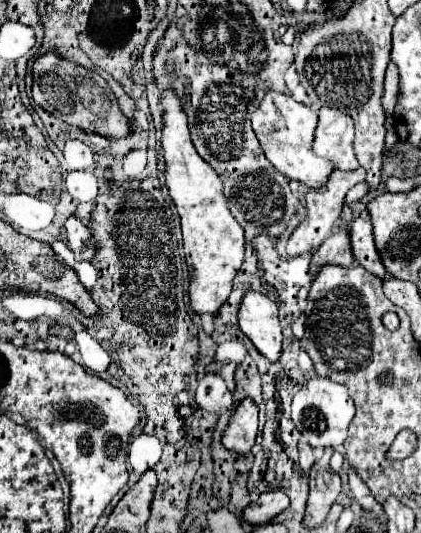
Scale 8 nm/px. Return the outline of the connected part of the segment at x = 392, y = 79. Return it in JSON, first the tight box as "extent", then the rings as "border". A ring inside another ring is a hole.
{"extent":[382,63,398,113],"border":[[[390,63],[386,71],[386,83],[384,83],[384,95],[382,95],[382,105],[386,113],[394,111],[396,97],[398,97],[398,69],[394,67],[394,63]]]}

